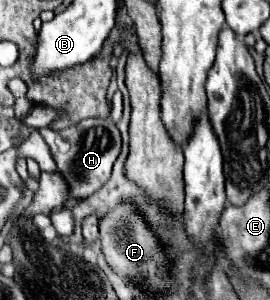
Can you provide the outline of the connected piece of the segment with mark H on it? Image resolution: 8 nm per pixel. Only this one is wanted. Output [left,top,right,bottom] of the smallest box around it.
[40,118,122,198]

